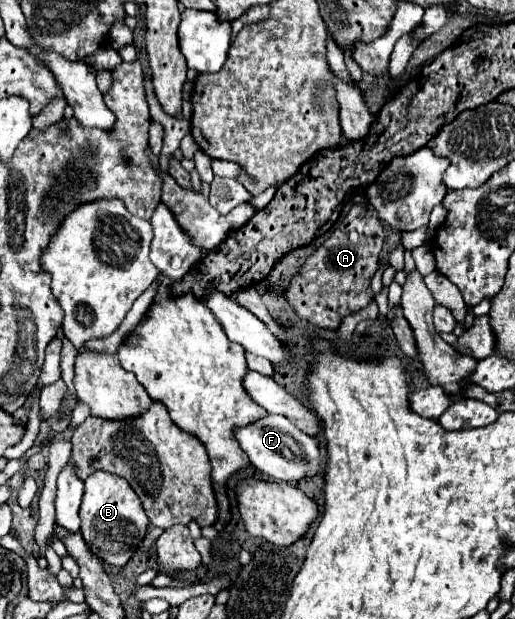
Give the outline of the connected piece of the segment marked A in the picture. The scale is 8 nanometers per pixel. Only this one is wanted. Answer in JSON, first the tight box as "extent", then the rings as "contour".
{"extent":[284,203,384,331],"contour":[[[368,203],[352,205],[350,213],[334,229],[328,241],[318,247],[290,279],[284,297],[294,313],[320,329],[336,331],[344,317],[368,307],[372,303],[372,295],[368,295],[370,279],[378,269],[382,243],[384,231],[376,211]]]}

